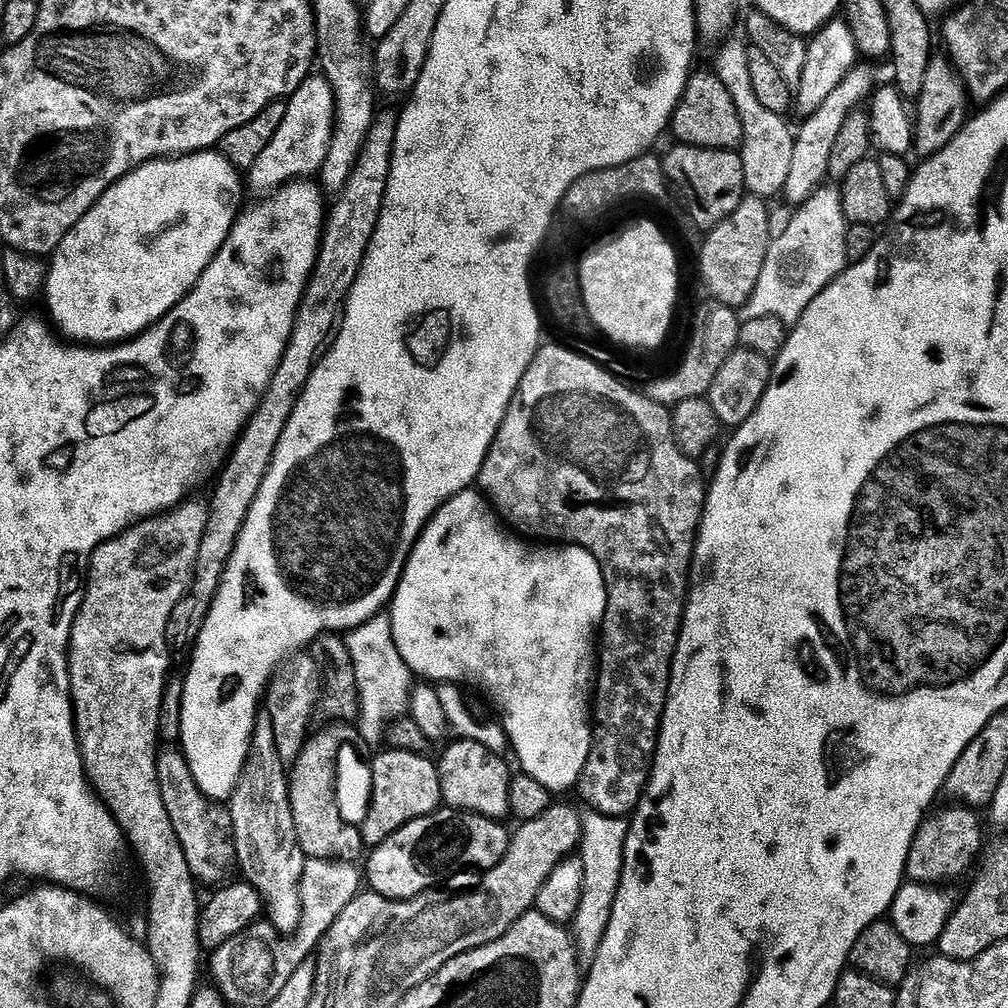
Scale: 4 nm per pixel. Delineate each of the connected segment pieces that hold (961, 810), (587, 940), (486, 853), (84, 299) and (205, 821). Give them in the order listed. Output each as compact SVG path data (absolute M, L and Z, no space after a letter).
M967 806L952 807L956 808L944 808L941 812L933 811L914 834L908 851L906 869L907 879L911 883L944 886L947 880L956 880L968 871L973 871L986 844L984 832L980 829L980 820L976 817L979 815Z
M589 811L587 815L582 820L582 839L578 849L584 867L582 902L578 906L578 914L574 921L576 955L584 962L590 962L595 958L598 946L606 934L606 926L610 926L610 918L624 869L624 847L629 826L627 819L618 816L604 816L600 812L593 811Z
M441 807L428 816L410 821L371 849L372 857L371 852L367 857L367 887L387 900L416 900L463 868L490 869L502 862L508 849L510 832L504 826L499 820L477 816L475 812Z
M205 150L203 152L181 154L171 158L149 160L133 168L127 176L123 176L121 180L117 180L116 183L109 186L102 194L102 198L98 198L98 202L95 206L64 235L62 242L56 247L56 251L51 253L50 263L48 264L48 283L46 285L49 312L47 315L50 317L51 323L55 325L69 341L79 342L84 346L111 346L121 342L127 342L131 340L132 337L148 331L148 329L151 328L152 325L157 324L179 300L183 300L184 297L191 292L192 287L202 278L206 266L210 266L210 262L216 257L218 250L226 242L232 225L236 223L238 209L241 207L240 180L242 184L241 173L223 154L216 150Z
M161 751L156 761L162 802L166 802L166 814L170 814L170 822L174 822L174 834L178 834L178 842L186 854L186 862L190 862L192 876L203 885L206 883L216 886L223 883L224 876L235 873L238 868L231 807L225 806L221 801L211 800L200 789L183 751Z

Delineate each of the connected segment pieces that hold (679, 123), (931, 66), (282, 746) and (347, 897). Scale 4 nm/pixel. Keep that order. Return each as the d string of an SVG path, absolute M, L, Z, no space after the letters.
M699 70L693 71L688 78L688 85L684 88L684 93L680 99L680 103L676 106L676 113L672 115L672 123L670 125L671 135L676 135L675 138L681 144L689 144L695 148L717 148L718 150L726 150L731 152L733 150L739 149L744 142L744 131L742 130L742 118L738 118L738 106L734 106L734 98L730 98L730 90L726 90L726 86L722 86L722 82L715 74L711 71L699 72Z
M933 55L932 61L928 63L926 79L922 82L922 94L914 101L915 155L927 158L950 146L950 142L954 142L954 138L964 129L969 119L968 104L970 105L970 98L951 63L943 55Z
M311 654L293 655L273 676L266 693L266 710L270 714L270 722L274 722L274 743L278 745L278 755L282 757L284 765L295 765L297 758L299 758L300 752L310 735L310 729L313 727L313 725L311 726L312 715L317 715L321 695L320 671Z
M307 859L300 880L301 922L295 933L283 941L286 946L286 972L282 972L282 982L290 982L297 964L309 959L317 951L325 934L334 926L338 914L350 906L354 897L362 891L362 872L350 862Z

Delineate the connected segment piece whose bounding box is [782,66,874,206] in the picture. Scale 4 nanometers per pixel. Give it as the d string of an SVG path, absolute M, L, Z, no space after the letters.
M861 66L852 67L845 74L844 80L831 91L826 102L818 107L817 112L800 124L800 132L798 128L795 133L796 141L794 142L794 158L790 161L790 178L786 178L786 186L782 193L783 199L788 199L792 206L805 204L812 193L825 183L830 150L833 149L834 142L841 133L843 122L848 115L857 111L871 97L873 91L871 70L861 68Z

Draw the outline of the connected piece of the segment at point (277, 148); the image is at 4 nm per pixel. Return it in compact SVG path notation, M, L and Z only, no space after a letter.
M323 74L309 75L298 86L298 90L287 97L286 118L278 126L278 134L270 138L270 146L262 150L258 162L247 173L246 180L256 188L275 190L287 182L299 178L312 178L326 162L328 147L332 141L332 127L336 121L336 103L330 82Z

